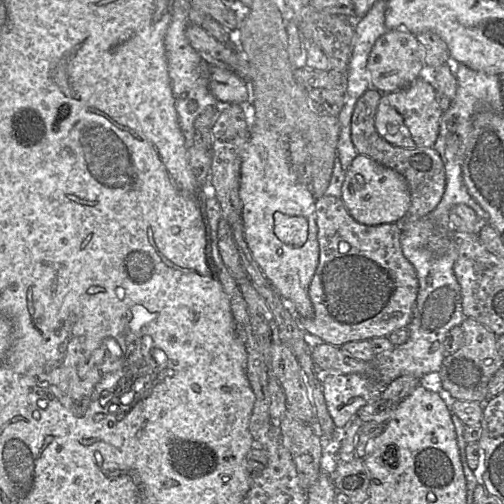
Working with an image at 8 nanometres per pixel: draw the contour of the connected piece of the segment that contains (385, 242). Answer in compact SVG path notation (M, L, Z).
M324 195L315 201L315 215L317 223L317 238L319 243L319 261L309 286L309 297L313 305L313 315L311 317L298 317L299 325L311 338L321 340L333 346L341 347L343 344L352 341L371 340L376 337L388 337L390 333L409 325L413 309L416 303L419 282L416 271L411 263L404 257L400 241L400 224L385 223L368 226L358 223L347 211L344 203L338 197Z

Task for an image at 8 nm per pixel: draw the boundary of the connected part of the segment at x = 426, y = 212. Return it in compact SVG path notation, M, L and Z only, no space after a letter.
M368 89L356 102L351 118L351 140L358 154L368 156L379 164L401 174L410 190L410 207L403 220L428 217L440 203L446 185L444 164L437 151L430 147L403 148L384 140L375 129L375 114L382 93Z

